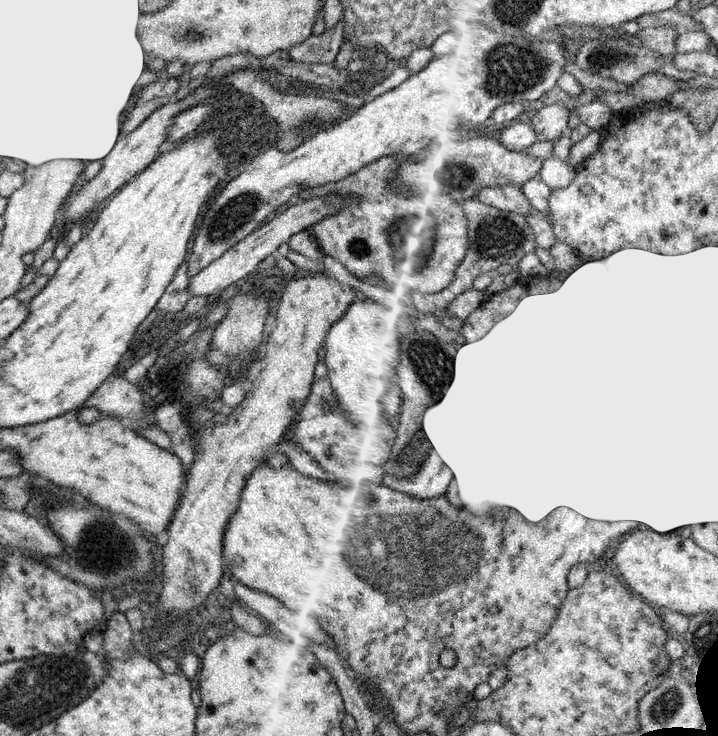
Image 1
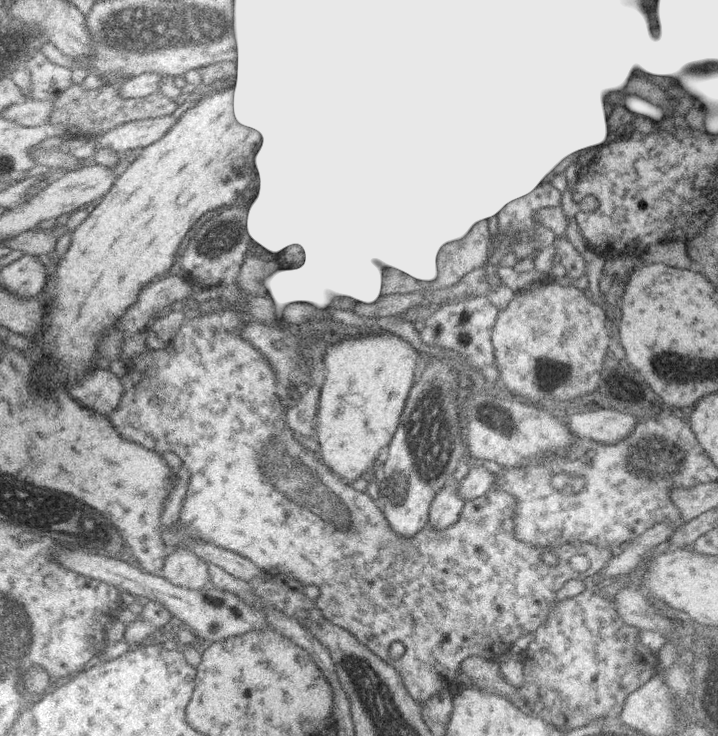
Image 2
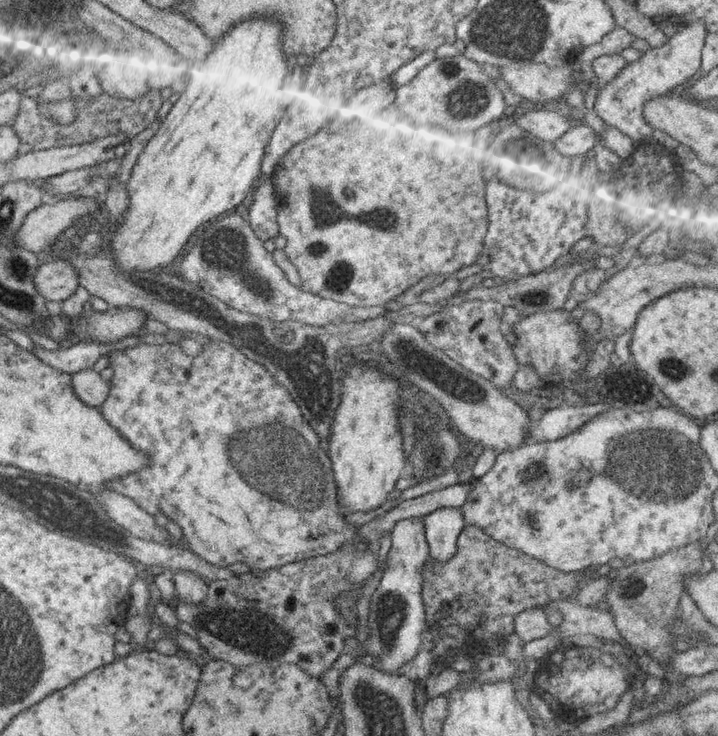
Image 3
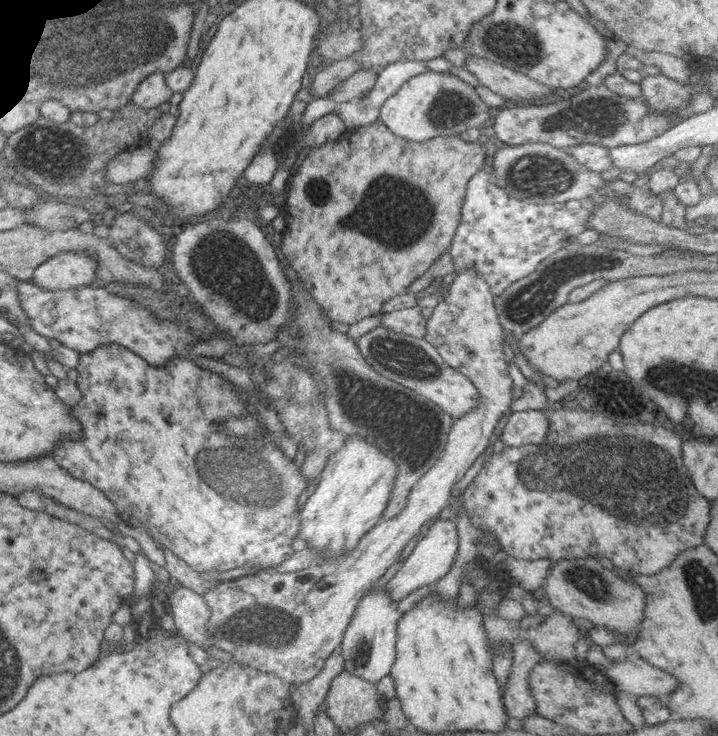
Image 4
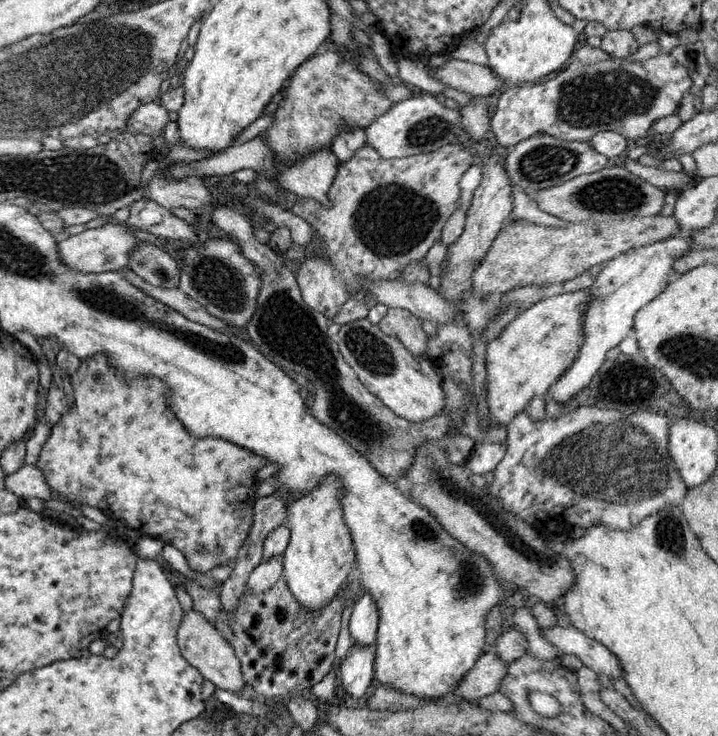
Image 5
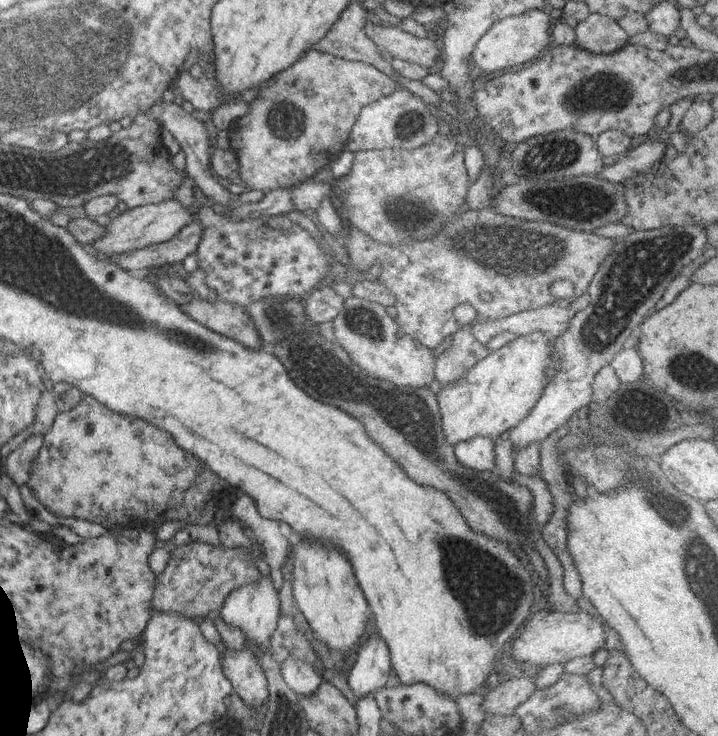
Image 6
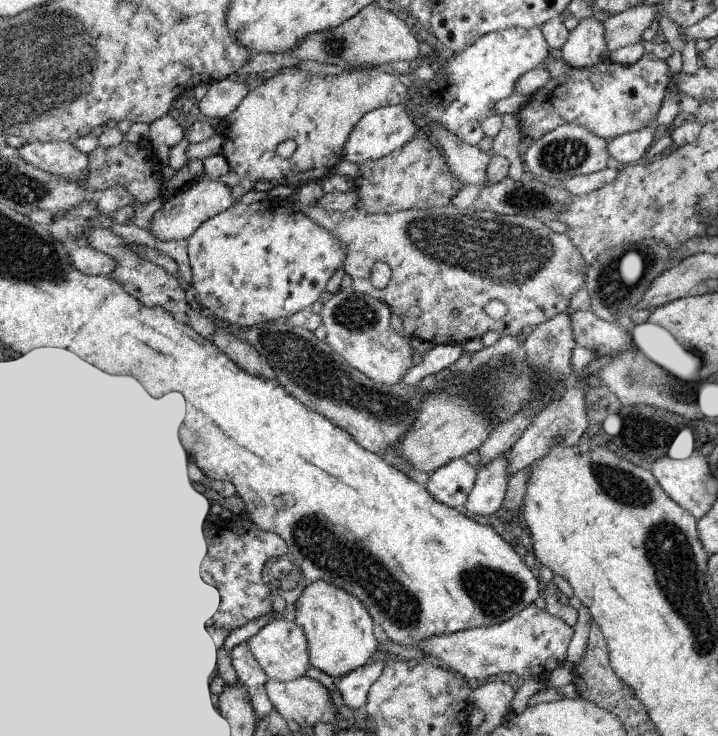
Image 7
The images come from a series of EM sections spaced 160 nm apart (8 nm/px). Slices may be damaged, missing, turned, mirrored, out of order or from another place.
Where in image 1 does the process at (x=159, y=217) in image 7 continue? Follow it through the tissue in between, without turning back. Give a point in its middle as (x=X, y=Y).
(x=8, y=315)

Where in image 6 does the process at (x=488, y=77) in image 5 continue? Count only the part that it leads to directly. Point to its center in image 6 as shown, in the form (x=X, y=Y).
(x=425, y=52)

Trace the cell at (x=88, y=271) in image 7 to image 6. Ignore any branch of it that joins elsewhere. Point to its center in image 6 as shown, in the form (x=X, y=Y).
(x=171, y=253)

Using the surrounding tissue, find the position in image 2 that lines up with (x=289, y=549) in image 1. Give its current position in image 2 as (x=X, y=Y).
(x=294, y=539)

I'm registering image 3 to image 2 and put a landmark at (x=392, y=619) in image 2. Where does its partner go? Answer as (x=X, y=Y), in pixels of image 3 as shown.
(x=396, y=631)

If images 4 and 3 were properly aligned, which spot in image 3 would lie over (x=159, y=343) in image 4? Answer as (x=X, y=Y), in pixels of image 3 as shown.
(x=170, y=339)

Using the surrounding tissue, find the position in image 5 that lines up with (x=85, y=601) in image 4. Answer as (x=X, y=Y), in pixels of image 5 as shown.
(x=81, y=602)

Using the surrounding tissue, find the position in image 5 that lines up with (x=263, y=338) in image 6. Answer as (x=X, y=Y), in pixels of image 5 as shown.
(x=267, y=350)

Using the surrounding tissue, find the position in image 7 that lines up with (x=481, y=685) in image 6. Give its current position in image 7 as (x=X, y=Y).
(x=487, y=673)

